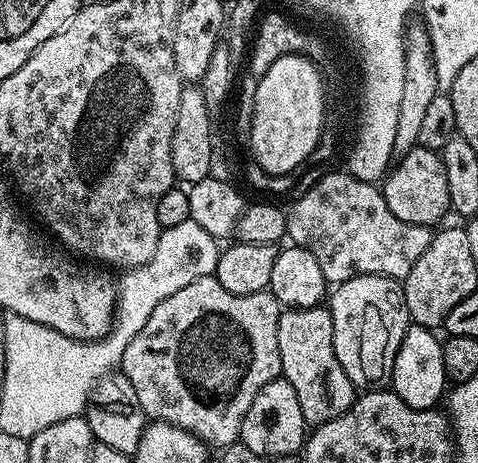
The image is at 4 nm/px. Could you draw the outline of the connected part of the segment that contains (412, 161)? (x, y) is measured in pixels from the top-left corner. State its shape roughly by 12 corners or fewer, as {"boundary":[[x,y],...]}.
{"boundary":[[412,148],[380,190],[400,221],[433,228],[450,211],[441,154]]}

